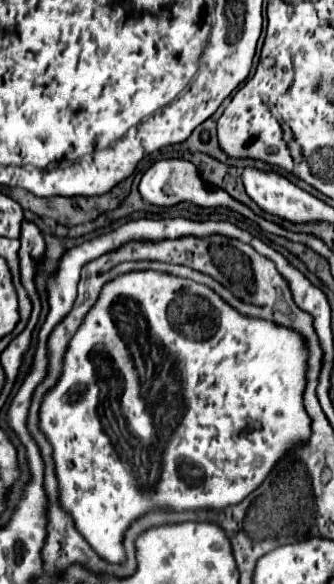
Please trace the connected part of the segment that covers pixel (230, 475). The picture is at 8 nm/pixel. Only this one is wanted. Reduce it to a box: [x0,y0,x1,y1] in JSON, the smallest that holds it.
[38,269,312,565]

